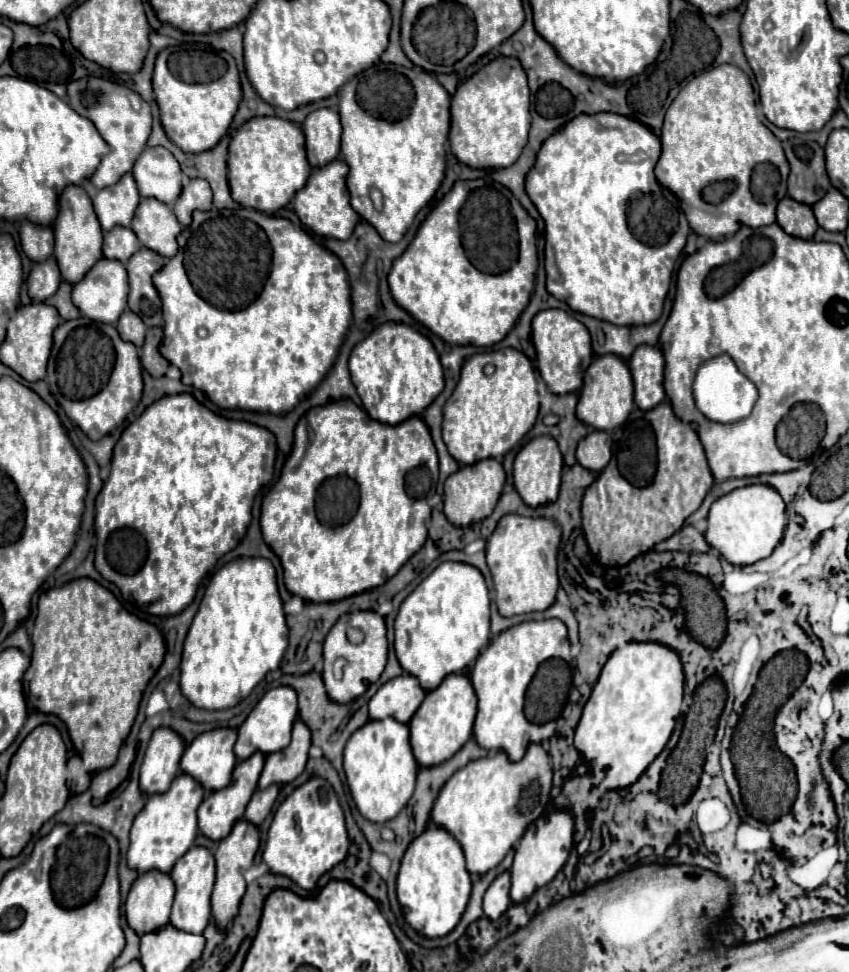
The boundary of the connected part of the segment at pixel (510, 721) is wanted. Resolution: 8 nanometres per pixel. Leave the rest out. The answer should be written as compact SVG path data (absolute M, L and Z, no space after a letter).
M557 619L525 621L513 625L493 637L491 643L481 651L471 671L471 683L479 699L473 735L481 747L501 749L509 755L511 761L519 761L525 755L529 743L541 743L555 733L555 721L535 725L523 713L527 685L535 675L539 663L551 657L561 657L568 664L573 661L565 623Z

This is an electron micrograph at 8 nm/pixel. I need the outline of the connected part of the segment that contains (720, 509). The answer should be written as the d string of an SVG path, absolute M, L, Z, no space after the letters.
M747 485L719 497L709 509L707 543L731 565L751 565L769 557L787 525L783 497L771 485Z

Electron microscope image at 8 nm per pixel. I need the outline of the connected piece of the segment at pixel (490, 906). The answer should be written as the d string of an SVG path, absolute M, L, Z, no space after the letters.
M503 871L501 875L495 877L495 881L489 885L489 889L483 897L483 911L489 919L501 917L505 913L505 909L511 905L509 889L511 889L511 873Z

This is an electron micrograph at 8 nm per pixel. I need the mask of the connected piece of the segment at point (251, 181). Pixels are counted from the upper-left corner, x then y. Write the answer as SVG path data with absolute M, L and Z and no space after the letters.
M253 117L237 129L229 143L227 169L231 195L237 203L263 213L275 213L291 201L311 173L305 155L305 135L293 121L281 117Z

